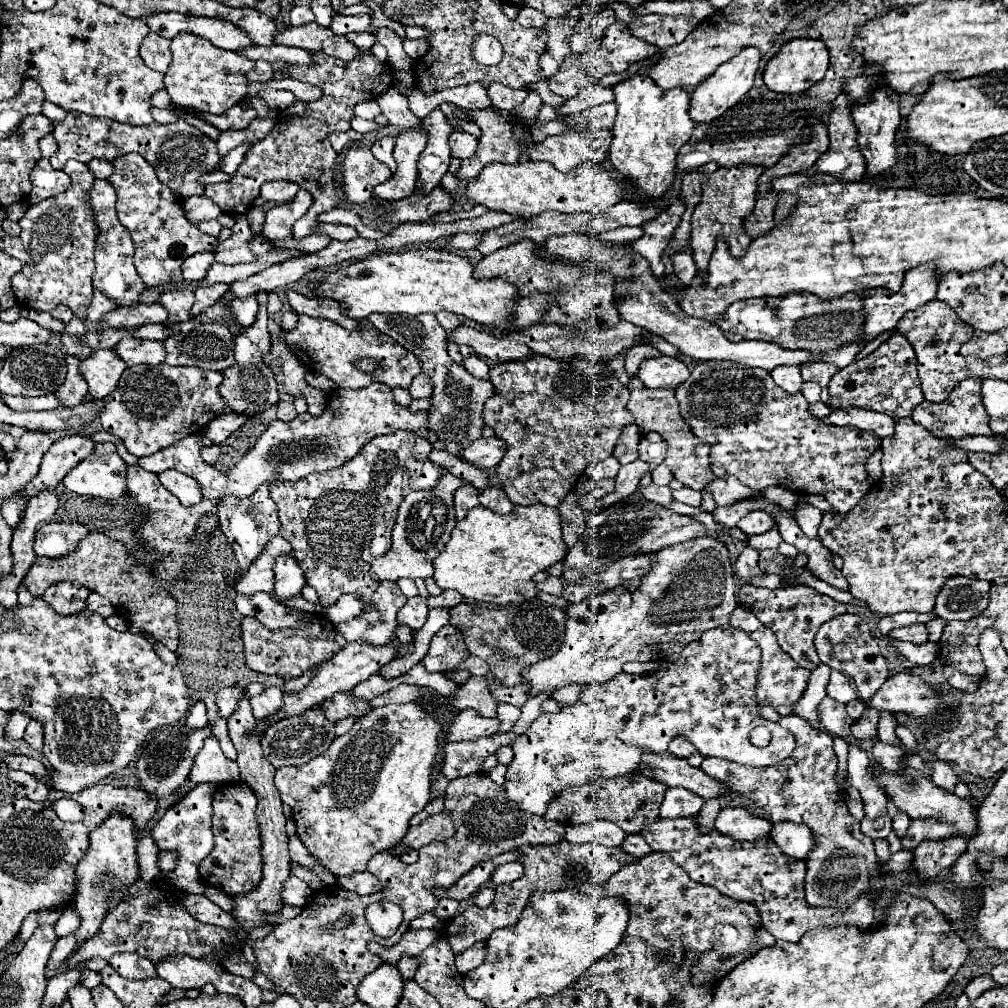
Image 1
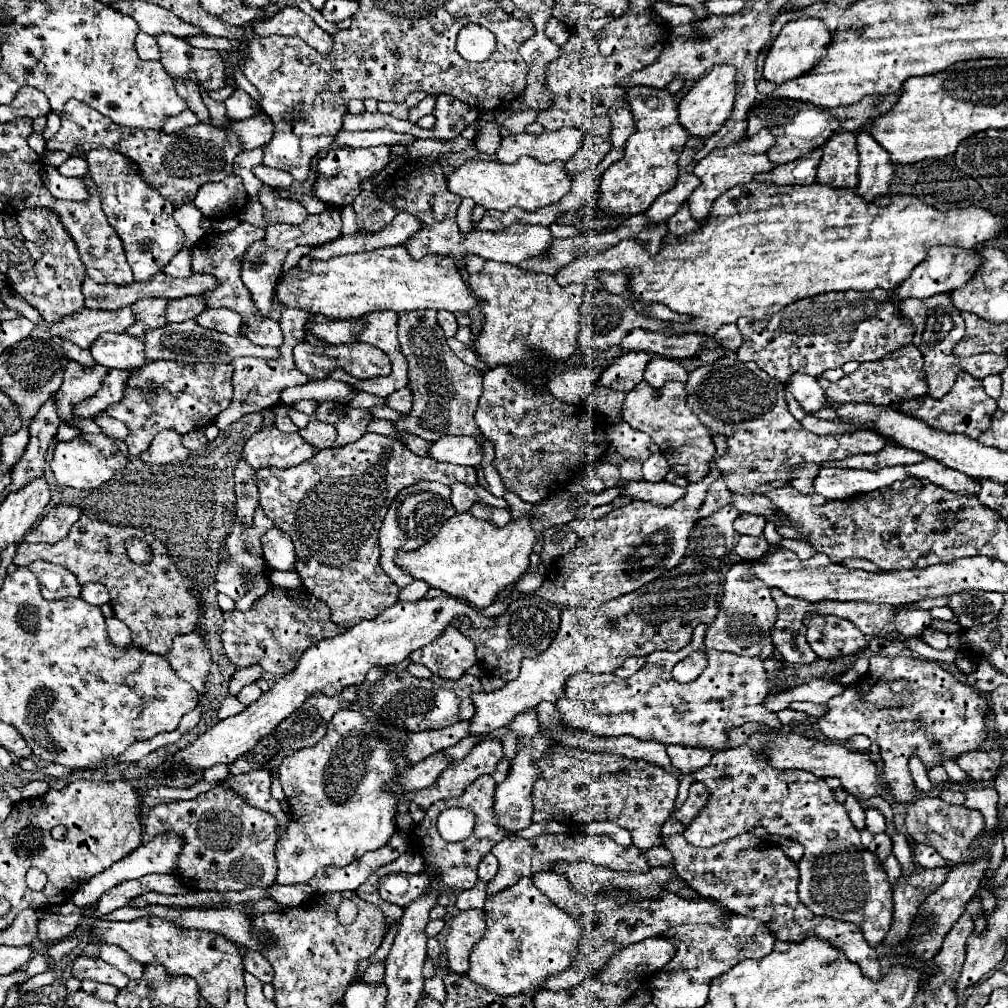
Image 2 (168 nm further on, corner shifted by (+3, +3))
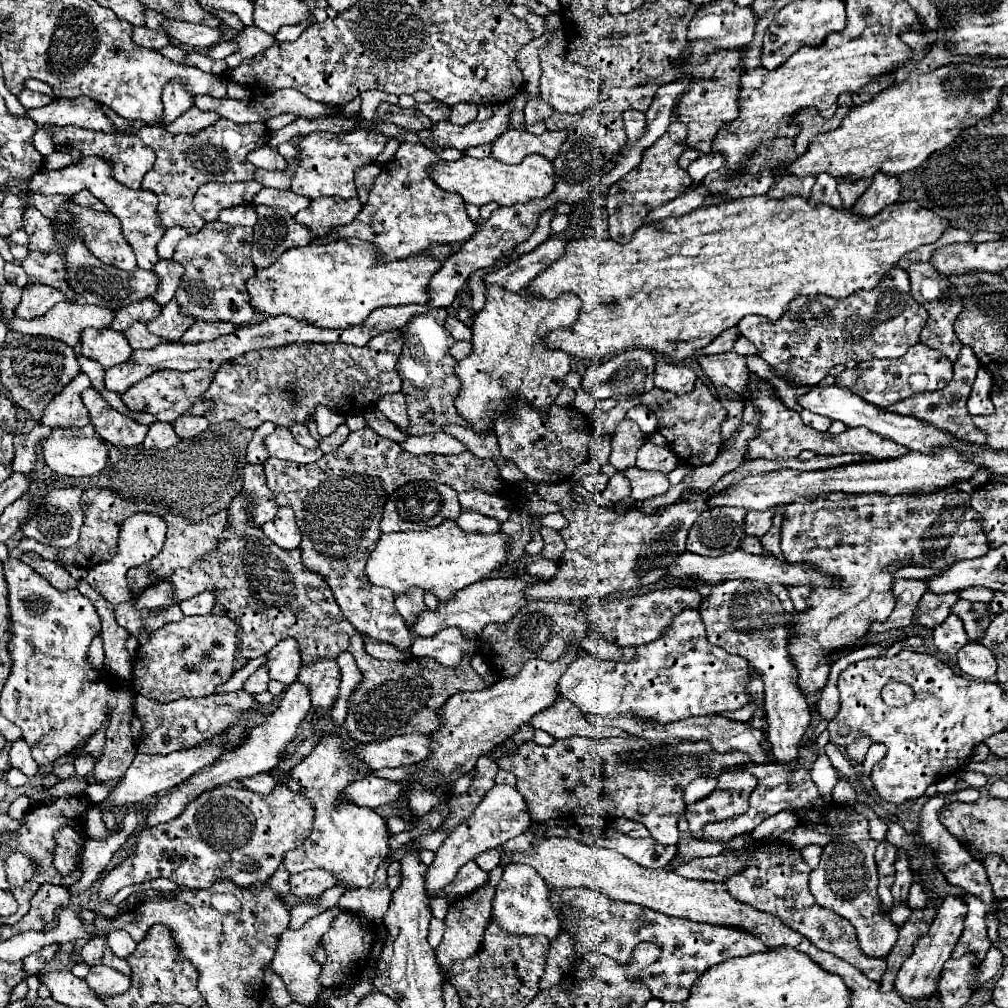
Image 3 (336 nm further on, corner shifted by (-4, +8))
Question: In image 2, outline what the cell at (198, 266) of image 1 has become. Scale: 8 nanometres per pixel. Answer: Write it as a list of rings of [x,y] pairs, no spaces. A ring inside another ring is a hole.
[[[181,248],[177,256],[173,256],[171,264],[167,264],[163,268],[163,272],[167,276],[173,276],[173,278],[187,278],[191,272],[191,252],[187,248]]]

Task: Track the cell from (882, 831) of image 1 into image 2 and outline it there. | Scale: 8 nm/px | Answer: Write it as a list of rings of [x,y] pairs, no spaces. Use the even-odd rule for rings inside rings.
[[[869,830],[861,832],[861,842],[865,848],[869,848],[869,852],[877,856],[877,860],[881,860],[881,864],[885,862],[885,858],[891,854],[891,848],[893,848],[887,834],[871,834]]]

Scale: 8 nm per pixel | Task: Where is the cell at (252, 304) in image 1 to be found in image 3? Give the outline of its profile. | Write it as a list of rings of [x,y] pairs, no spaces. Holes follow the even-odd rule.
[[[198,319],[184,335],[182,343],[200,343],[200,341],[214,341],[220,335],[228,335],[236,329],[234,323],[224,323],[224,321],[202,321]]]

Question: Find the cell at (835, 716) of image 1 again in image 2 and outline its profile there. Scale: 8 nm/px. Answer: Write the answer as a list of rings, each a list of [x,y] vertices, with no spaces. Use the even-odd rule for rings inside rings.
[[[871,656],[871,660],[869,660],[869,676],[867,676],[865,680],[861,680],[861,686],[859,686],[859,684],[849,684],[849,686],[845,686],[843,694],[831,698],[831,700],[829,700],[829,712],[827,712],[823,718],[819,718],[817,724],[819,724],[819,730],[825,734],[825,738],[829,738],[829,740],[833,740],[833,742],[845,742],[847,738],[851,738],[851,736],[855,736],[855,734],[865,734],[865,736],[869,736],[873,742],[877,742],[877,746],[880,748],[881,760],[883,760],[883,780],[885,780],[885,784],[887,784],[893,800],[895,800],[897,804],[905,804],[905,802],[911,802],[911,800],[917,796],[917,788],[915,788],[915,784],[913,784],[913,778],[911,778],[911,772],[909,772],[909,764],[907,764],[909,756],[915,754],[915,756],[925,764],[925,770],[931,770],[933,766],[943,764],[945,760],[955,760],[955,758],[959,758],[959,756],[965,754],[965,752],[981,750],[981,748],[983,748],[983,742],[985,742],[985,738],[987,738],[987,732],[989,732],[987,726],[985,726],[987,714],[989,714],[989,702],[987,702],[985,698],[981,698],[981,692],[977,692],[977,690],[973,690],[969,684],[957,680],[957,678],[955,678],[951,672],[947,672],[939,662],[929,662],[929,660],[921,660],[921,658],[913,658],[913,656],[895,656],[895,658]],[[893,680],[909,680],[909,688],[903,690],[903,692],[899,692],[899,694],[889,694],[889,684],[891,684]]]

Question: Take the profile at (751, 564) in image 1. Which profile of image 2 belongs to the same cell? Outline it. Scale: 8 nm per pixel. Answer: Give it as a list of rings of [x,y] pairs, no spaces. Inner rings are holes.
[[[741,562],[727,570],[723,596],[719,602],[719,616],[713,624],[709,624],[705,634],[705,646],[719,652],[733,652],[739,656],[757,656],[761,660],[773,658],[773,620],[777,620],[777,606],[771,598],[771,592],[765,584],[761,584],[751,574],[751,564]]]

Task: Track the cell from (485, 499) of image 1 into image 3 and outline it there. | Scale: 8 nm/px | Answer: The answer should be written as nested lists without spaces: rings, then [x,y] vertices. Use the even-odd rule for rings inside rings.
[[[464,509],[462,515],[456,519],[456,523],[458,523],[464,531],[468,531],[468,533],[472,533],[472,531],[498,533],[498,531],[500,531],[500,521],[498,521],[498,519],[480,515],[478,511],[472,511],[472,509]]]

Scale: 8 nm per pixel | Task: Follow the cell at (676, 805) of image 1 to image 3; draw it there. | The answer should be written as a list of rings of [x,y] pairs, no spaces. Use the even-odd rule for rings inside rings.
[[[724,771],[716,789],[700,801],[686,805],[686,817],[694,839],[700,839],[700,827],[710,821],[724,821],[748,809],[748,795],[756,787],[756,777],[746,771]]]

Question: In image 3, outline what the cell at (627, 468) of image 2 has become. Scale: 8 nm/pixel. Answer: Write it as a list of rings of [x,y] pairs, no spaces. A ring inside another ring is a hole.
[[[624,419],[616,427],[616,433],[612,435],[610,465],[614,465],[620,471],[634,467],[636,465],[636,453],[644,445],[644,439],[646,439],[646,435],[638,429],[638,425]]]

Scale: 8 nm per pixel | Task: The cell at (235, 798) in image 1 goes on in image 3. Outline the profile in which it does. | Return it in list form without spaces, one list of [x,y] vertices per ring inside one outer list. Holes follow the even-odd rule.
[[[278,783],[278,787],[270,795],[258,795],[228,785],[204,791],[194,801],[190,801],[178,817],[156,827],[144,827],[138,833],[136,855],[108,871],[100,881],[98,905],[108,905],[110,897],[114,897],[122,887],[146,883],[156,877],[172,879],[174,883],[190,889],[210,889],[218,879],[230,879],[240,887],[266,883],[278,869],[282,855],[290,851],[298,841],[302,841],[312,829],[312,813],[312,805],[298,793],[292,793],[284,783]]]

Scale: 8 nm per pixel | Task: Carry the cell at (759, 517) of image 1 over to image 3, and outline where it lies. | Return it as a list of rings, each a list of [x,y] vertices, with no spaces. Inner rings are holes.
[[[766,509],[766,511],[748,511],[748,515],[744,519],[746,535],[762,537],[772,527],[772,515],[774,515],[772,509]]]

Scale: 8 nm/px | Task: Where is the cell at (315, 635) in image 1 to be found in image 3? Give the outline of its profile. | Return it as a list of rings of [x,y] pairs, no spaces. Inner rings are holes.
[[[236,495],[228,507],[230,533],[224,533],[216,555],[208,555],[206,563],[176,571],[170,581],[176,585],[178,599],[190,599],[204,589],[218,589],[216,599],[236,613],[240,627],[240,653],[244,659],[266,655],[284,637],[298,641],[302,665],[318,659],[336,659],[348,649],[356,627],[342,615],[330,587],[320,575],[308,571],[302,563],[300,549],[280,551],[246,515],[246,501]]]

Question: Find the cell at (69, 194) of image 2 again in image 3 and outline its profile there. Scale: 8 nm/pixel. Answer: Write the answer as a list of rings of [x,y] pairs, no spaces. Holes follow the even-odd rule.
[[[82,191],[82,193],[76,193],[76,195],[72,195],[72,201],[74,203],[78,203],[78,205],[88,205],[88,207],[92,207],[92,209],[96,209],[96,211],[108,211],[106,207],[104,207],[104,203],[100,203],[90,191]]]

